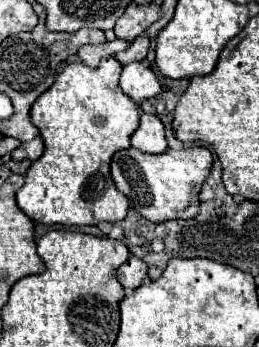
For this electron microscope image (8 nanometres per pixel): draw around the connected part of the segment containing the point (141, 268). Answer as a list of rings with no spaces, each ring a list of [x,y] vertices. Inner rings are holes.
[[[129,257],[117,271],[117,279],[125,289],[137,289],[147,279],[147,263],[139,257]]]

